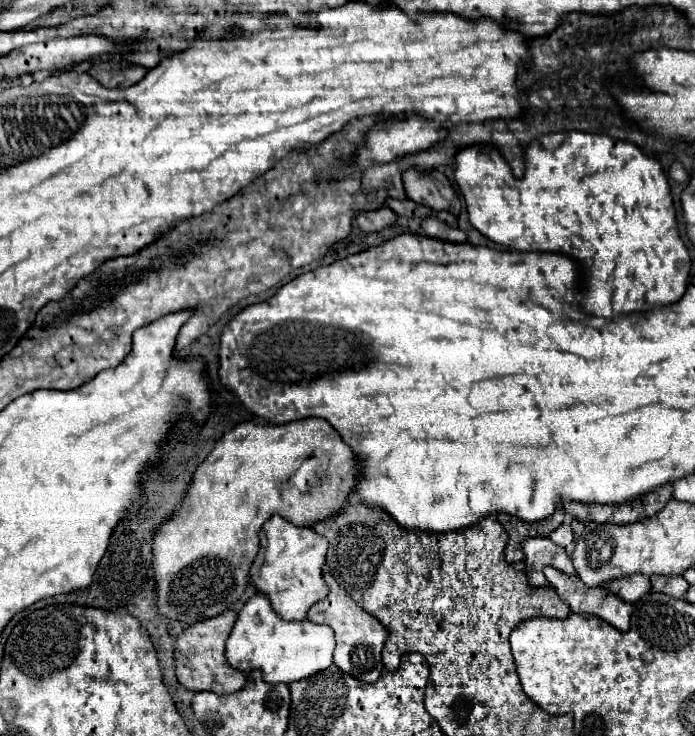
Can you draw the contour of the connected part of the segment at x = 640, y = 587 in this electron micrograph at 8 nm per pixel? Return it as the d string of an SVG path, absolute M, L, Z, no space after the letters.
M636 573L636 575L628 575L628 577L608 581L602 587L612 591L614 595L620 595L620 599L624 599L628 603L636 603L644 593L650 591L650 579L646 575Z

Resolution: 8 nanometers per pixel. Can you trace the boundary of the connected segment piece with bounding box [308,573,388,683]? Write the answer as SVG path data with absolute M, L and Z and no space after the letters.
M324 573L324 581L330 587L330 595L314 603L308 611L308 619L314 623L326 623L336 633L336 649L334 649L334 663L354 679L360 679L364 683L374 683L382 673L384 665L380 659L380 651L384 647L384 641L388 637L386 627L370 613L362 611L362 607L336 583L336 579L328 573Z

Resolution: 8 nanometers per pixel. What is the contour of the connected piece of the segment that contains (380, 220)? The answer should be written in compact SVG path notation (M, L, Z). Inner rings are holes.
M378 207L378 209L372 209L372 211L364 211L364 213L358 213L356 215L356 223L362 231L366 233L372 233L372 231L380 231L388 225L392 225L396 221L396 213L388 207Z

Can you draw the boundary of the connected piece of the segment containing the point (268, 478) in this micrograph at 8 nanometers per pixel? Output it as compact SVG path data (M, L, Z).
M310 417L310 419L300 419L300 421L292 421L286 425L270 425L270 423L256 423L256 421L244 421L240 425L236 425L234 429L226 431L214 445L214 449L210 451L210 455L198 465L198 469L194 471L192 483L186 489L186 495L182 499L182 505L178 511L174 511L166 521L162 521L156 527L156 533L152 537L152 567L154 567L154 581L156 581L156 609L162 617L168 617L172 621L180 621L184 625L192 625L210 617L216 617L220 613L224 613L230 605L234 605L246 591L248 585L248 573L250 573L250 565L254 563L254 557L258 553L258 533L262 529L262 525L274 515L282 515L285 519L298 526L314 526L320 519L326 519L330 515L334 515L338 509L342 509L348 501L348 495L352 493L352 487L356 483L358 477L358 461L352 453L352 449L340 439L340 435L334 431L332 425L328 425L322 419Z

